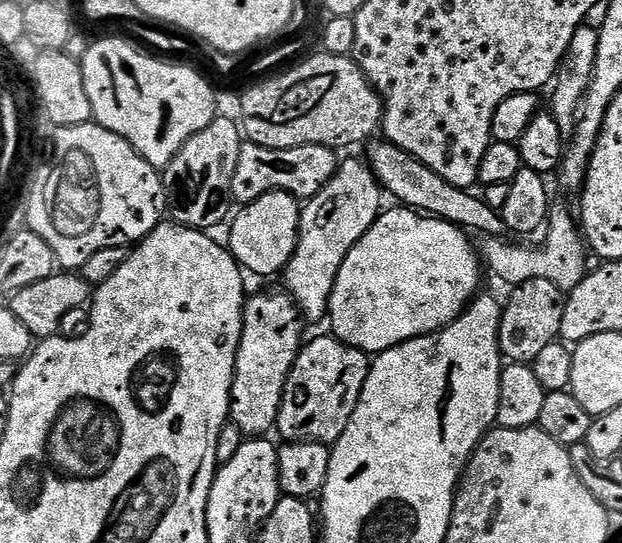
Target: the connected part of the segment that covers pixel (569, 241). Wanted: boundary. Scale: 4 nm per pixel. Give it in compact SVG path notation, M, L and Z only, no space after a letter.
M557 202L550 205L550 215L546 220L545 233L547 237L544 238L543 244L539 244L536 248L526 248L526 243L517 242L521 244L503 244L500 237L489 236L480 239L477 244L477 251L481 257L482 263L491 267L491 272L495 276L500 276L501 279L507 283L507 286L514 286L516 284L524 284L533 278L545 278L548 282L553 282L553 286L557 286L563 292L572 292L577 285L587 276L589 265L587 265L587 256L589 257L589 248L585 243L585 237L581 231L580 225L577 223L576 217L563 204Z

